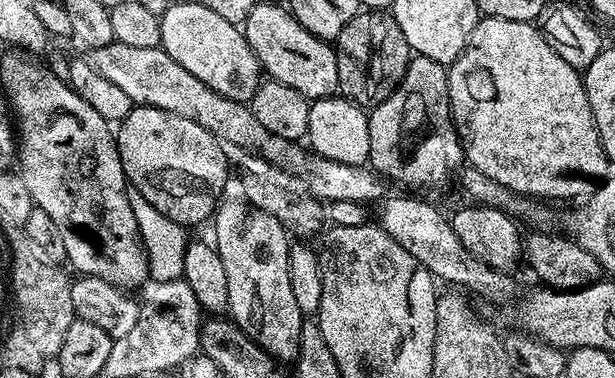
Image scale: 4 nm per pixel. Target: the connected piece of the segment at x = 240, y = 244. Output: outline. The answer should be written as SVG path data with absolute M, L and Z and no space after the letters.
M221 199L215 213L216 239L214 245L226 268L229 302L227 315L262 350L269 352L277 362L295 361L300 352L300 335L306 319L298 310L298 301L294 299L294 290L290 287L290 235L278 218L245 202L243 199Z

